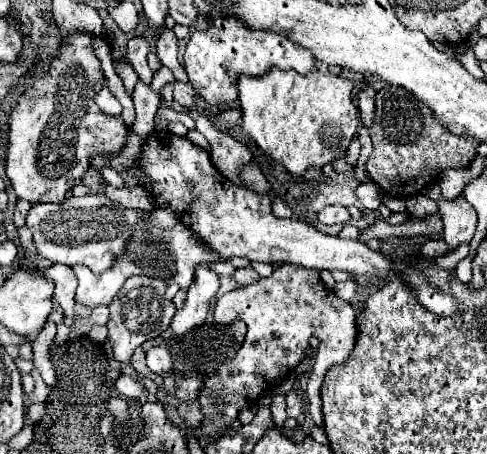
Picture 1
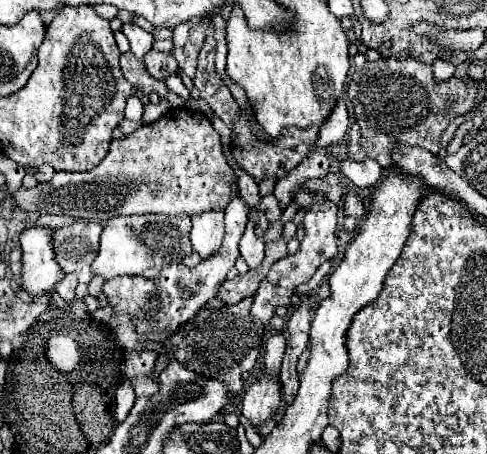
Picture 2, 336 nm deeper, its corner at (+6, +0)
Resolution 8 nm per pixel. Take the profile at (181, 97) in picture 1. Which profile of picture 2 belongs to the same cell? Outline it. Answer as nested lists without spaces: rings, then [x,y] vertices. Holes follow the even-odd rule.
[[[151,49],[145,55],[143,61],[145,61],[145,67],[147,67],[149,75],[155,77],[155,79],[159,79],[159,81],[167,81],[169,75],[173,75],[173,73],[179,71],[179,65],[177,65],[173,53],[157,53],[157,51]]]

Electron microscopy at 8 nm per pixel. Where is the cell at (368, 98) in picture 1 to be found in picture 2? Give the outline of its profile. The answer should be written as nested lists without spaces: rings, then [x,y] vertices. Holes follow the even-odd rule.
[[[347,191],[345,193],[345,197],[343,197],[343,211],[345,211],[345,215],[363,215],[365,213],[363,201],[361,201],[361,197],[355,191]]]

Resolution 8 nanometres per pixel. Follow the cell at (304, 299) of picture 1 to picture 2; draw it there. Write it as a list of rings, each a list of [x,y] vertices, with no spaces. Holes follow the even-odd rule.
[[[301,191],[295,195],[295,201],[299,203],[299,207],[309,207],[309,211],[305,213],[305,219],[303,219],[303,225],[305,225],[305,239],[301,241],[301,249],[295,253],[295,255],[289,255],[281,261],[277,261],[271,271],[267,273],[267,277],[261,281],[259,289],[257,289],[257,297],[253,301],[253,307],[251,307],[251,313],[253,317],[261,319],[263,325],[269,325],[269,319],[275,315],[275,307],[279,305],[285,305],[289,307],[291,305],[291,297],[297,289],[297,285],[301,283],[307,283],[317,267],[327,261],[327,259],[333,259],[333,255],[337,255],[337,243],[335,243],[335,227],[337,227],[337,205],[329,205],[329,201],[325,203],[315,203],[313,201],[313,195],[311,191]]]

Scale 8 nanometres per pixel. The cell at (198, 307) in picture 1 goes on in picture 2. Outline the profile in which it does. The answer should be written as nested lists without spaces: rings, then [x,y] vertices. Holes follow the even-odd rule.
[[[223,211],[203,213],[201,217],[193,217],[193,229],[191,229],[193,251],[201,259],[213,257],[221,249],[223,233],[225,233],[225,229],[223,229]]]

